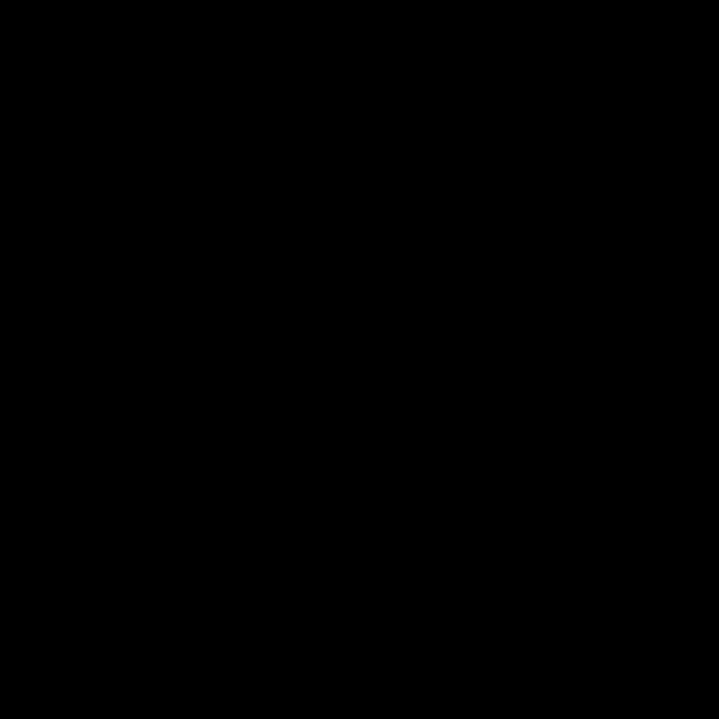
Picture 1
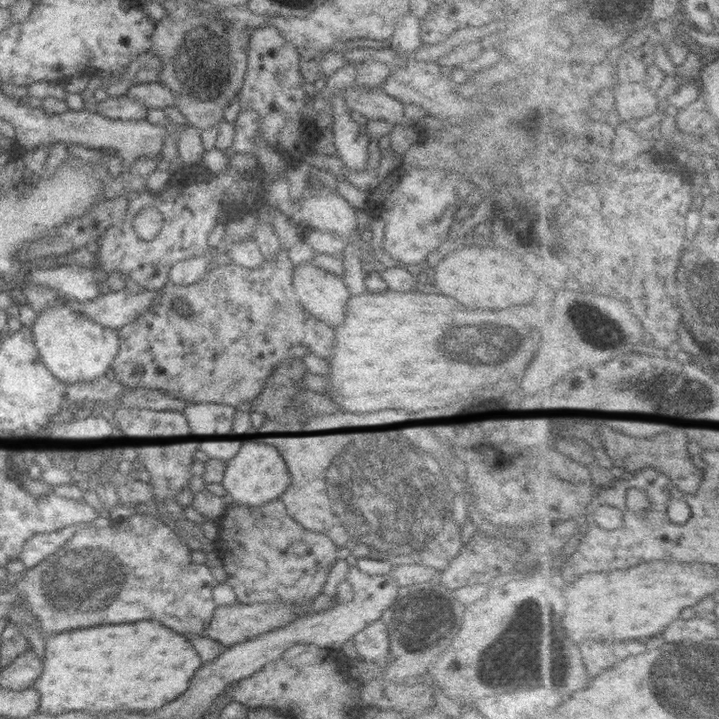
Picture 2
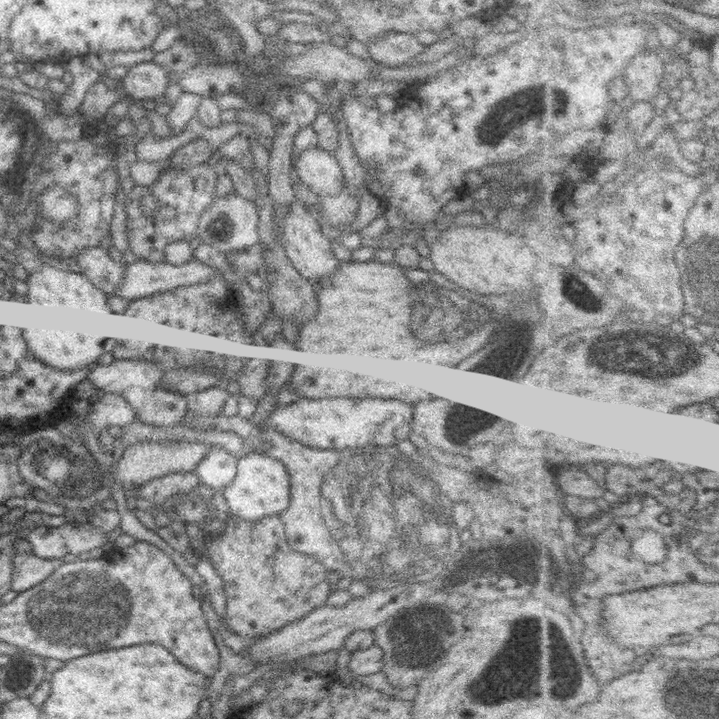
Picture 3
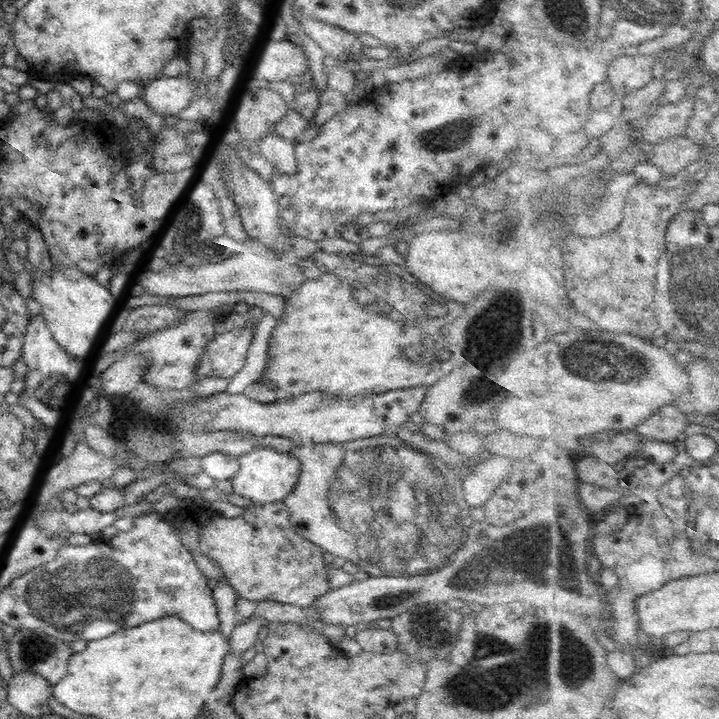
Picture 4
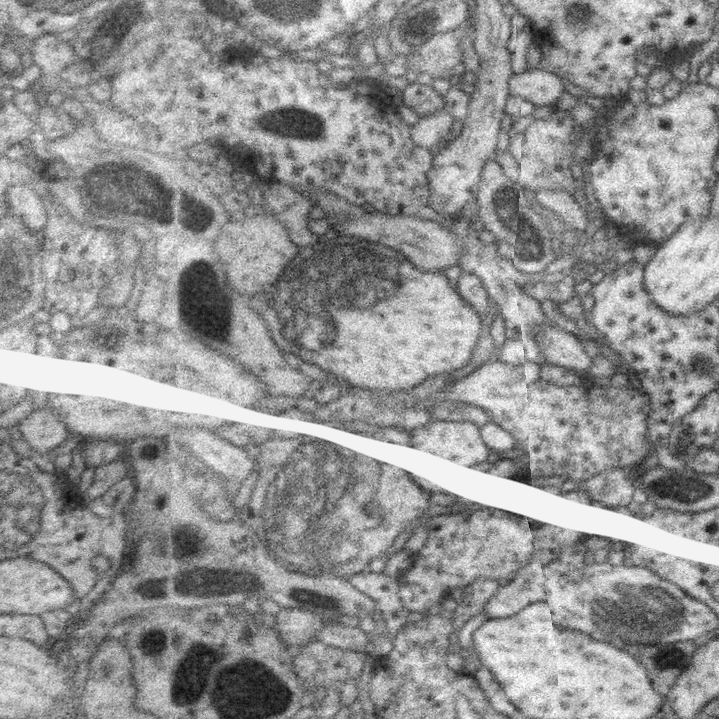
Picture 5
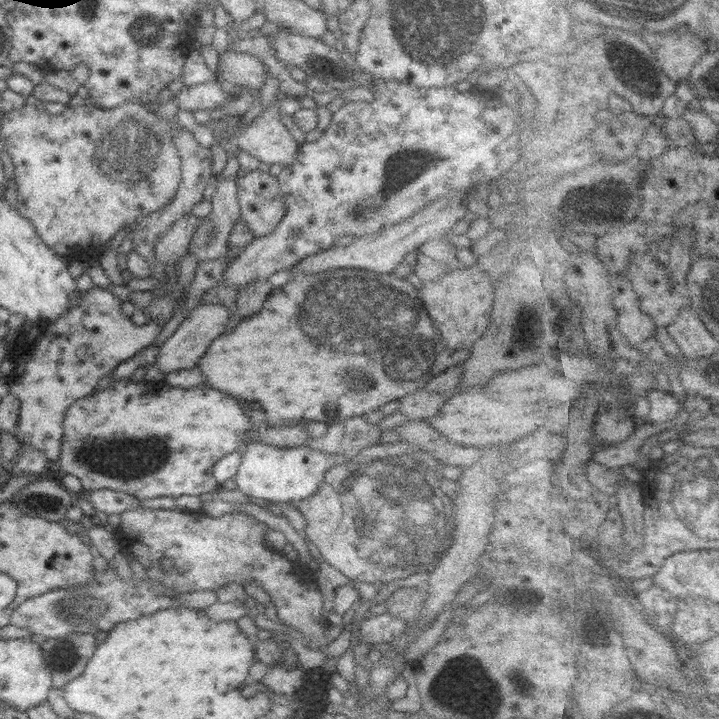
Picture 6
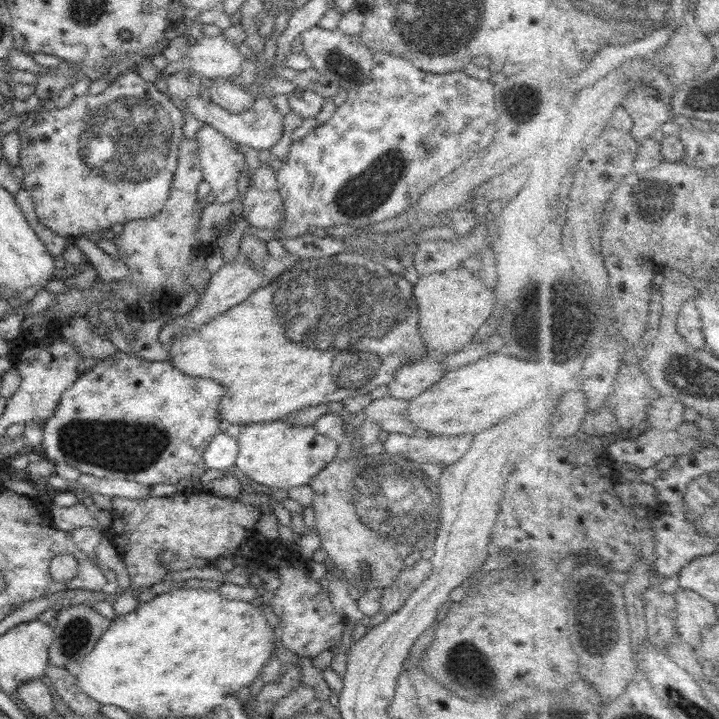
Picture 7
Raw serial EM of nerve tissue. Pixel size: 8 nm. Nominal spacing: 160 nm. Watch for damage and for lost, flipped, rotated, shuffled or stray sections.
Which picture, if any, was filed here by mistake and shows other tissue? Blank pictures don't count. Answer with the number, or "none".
none

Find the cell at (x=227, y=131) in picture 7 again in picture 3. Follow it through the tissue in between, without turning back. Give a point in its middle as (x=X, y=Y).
(x=319, y=171)

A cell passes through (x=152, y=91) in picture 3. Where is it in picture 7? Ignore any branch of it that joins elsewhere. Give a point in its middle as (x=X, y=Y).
(x=233, y=98)

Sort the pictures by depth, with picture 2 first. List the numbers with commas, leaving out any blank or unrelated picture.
2, 3, 4, 5, 6, 7

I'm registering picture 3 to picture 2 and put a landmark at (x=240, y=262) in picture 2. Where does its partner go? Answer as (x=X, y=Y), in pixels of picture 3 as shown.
(x=242, y=240)

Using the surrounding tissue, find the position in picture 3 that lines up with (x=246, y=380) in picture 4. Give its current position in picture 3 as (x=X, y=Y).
(x=243, y=381)

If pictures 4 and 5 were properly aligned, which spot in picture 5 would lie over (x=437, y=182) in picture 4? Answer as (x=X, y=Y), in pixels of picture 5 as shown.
(x=261, y=167)

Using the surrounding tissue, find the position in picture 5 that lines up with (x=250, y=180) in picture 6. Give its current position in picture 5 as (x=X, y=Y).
(x=470, y=151)

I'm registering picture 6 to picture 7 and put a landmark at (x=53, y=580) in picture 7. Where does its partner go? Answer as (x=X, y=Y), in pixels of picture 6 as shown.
(x=54, y=592)

